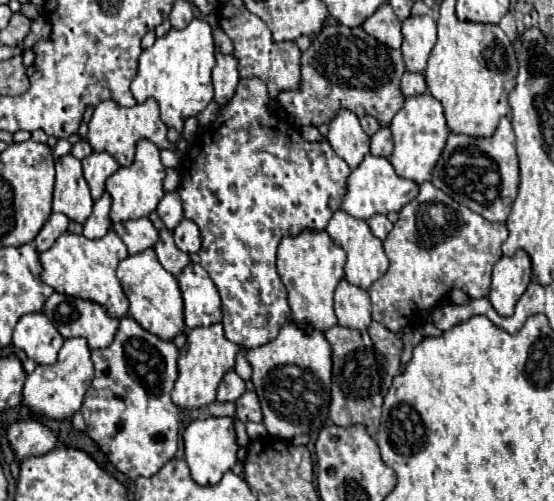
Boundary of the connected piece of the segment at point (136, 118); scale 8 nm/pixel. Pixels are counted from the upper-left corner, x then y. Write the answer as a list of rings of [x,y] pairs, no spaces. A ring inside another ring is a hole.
[[[147,99],[145,103],[135,105],[135,107],[119,107],[113,101],[103,101],[95,107],[95,113],[89,121],[89,133],[87,133],[87,141],[95,153],[105,151],[121,167],[127,167],[127,165],[131,165],[131,161],[135,157],[137,141],[141,141],[143,137],[147,137],[149,141],[155,141],[155,145],[161,149],[173,147],[173,143],[167,141],[167,125],[159,117],[159,107],[157,107],[155,99]]]

